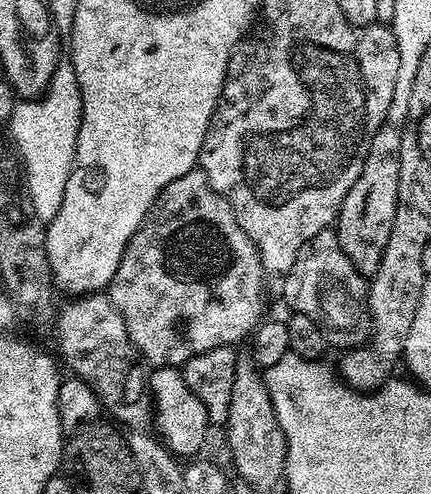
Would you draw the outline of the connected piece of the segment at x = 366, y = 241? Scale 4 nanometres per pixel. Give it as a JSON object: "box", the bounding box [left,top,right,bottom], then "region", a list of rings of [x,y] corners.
{"box":[336,125,402,277],"region":[[[384,125],[378,130],[376,137],[372,137],[372,145],[368,145],[364,169],[360,169],[360,177],[352,181],[352,189],[348,189],[338,210],[336,230],[340,249],[344,249],[358,272],[367,277],[372,277],[380,265],[380,257],[384,253],[384,245],[388,245],[392,221],[396,217],[401,140],[402,131],[397,126]]]}

